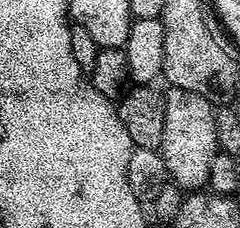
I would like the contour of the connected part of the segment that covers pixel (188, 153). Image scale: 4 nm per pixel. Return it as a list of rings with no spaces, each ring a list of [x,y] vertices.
[[[169,88],[167,92],[163,94],[166,123],[162,127],[162,143],[158,150],[160,158],[164,160],[169,178],[173,182],[177,181],[184,188],[184,191],[203,190],[208,184],[210,162],[218,152],[216,144],[216,109],[212,102],[202,99],[202,95],[194,95],[194,91]]]

